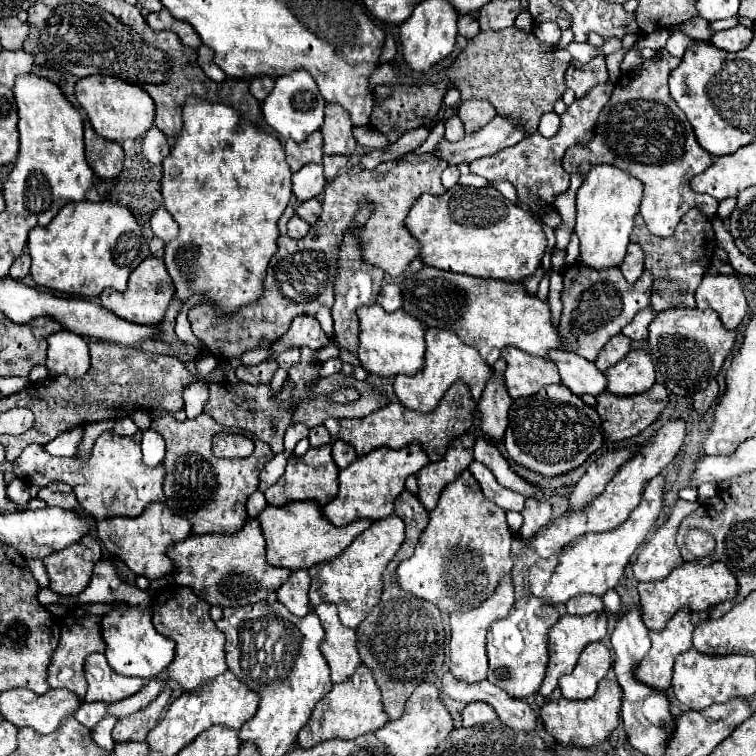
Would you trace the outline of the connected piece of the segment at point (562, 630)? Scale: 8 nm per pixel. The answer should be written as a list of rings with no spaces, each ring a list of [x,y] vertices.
[[[598,612],[598,614],[588,614],[588,616],[562,616],[552,628],[550,628],[550,638],[548,638],[548,668],[546,668],[546,678],[542,682],[540,694],[542,696],[550,696],[552,690],[558,686],[558,680],[564,674],[570,674],[576,666],[576,660],[580,656],[580,652],[584,650],[586,644],[590,642],[600,642],[606,636],[606,614]]]

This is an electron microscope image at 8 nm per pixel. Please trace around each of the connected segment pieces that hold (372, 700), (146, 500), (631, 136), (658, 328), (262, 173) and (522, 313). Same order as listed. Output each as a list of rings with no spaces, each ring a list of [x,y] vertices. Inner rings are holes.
[[[358,666],[358,670],[354,670],[354,674],[346,682],[334,684],[332,690],[316,704],[310,720],[298,734],[298,744],[302,748],[312,748],[312,746],[332,740],[332,738],[352,740],[356,736],[382,728],[386,722],[388,722],[388,716],[382,708],[380,688],[374,682],[372,672],[366,666]]]
[[[104,432],[88,458],[86,464],[80,464],[78,458],[56,458],[50,456],[44,446],[30,444],[24,452],[12,462],[14,476],[20,478],[28,486],[50,486],[54,482],[68,484],[82,508],[96,520],[104,520],[108,516],[138,516],[152,502],[164,502],[162,478],[164,466],[148,468],[142,464],[140,444],[136,444],[128,436],[118,436],[114,432]]]
[[[658,50],[654,58],[646,60],[640,68],[624,74],[620,78],[620,82],[616,84],[608,104],[604,106],[604,110],[600,112],[598,124],[596,124],[596,132],[594,132],[594,140],[588,144],[578,144],[572,146],[570,150],[566,150],[564,154],[564,170],[568,174],[580,174],[582,180],[586,176],[586,172],[590,172],[592,166],[596,164],[610,164],[616,166],[624,172],[628,172],[630,176],[638,178],[644,184],[644,196],[642,196],[642,204],[640,204],[640,216],[644,218],[648,230],[654,236],[666,238],[670,234],[674,234],[674,228],[678,226],[680,218],[690,210],[690,208],[700,208],[708,218],[712,218],[718,210],[718,200],[708,196],[708,194],[696,194],[690,188],[690,180],[704,172],[710,164],[712,164],[712,156],[706,154],[706,150],[702,150],[702,146],[696,142],[694,130],[686,118],[686,114],[676,106],[674,98],[668,92],[668,76],[670,72],[680,64],[680,58],[668,54],[666,50]]]
[[[670,308],[656,314],[648,328],[648,352],[652,354],[658,372],[668,390],[678,396],[692,396],[708,386],[708,380],[718,376],[724,358],[734,346],[734,332],[720,324],[714,310],[700,312],[698,308]]]
[[[190,98],[184,106],[184,128],[180,132],[180,136],[176,138],[176,144],[170,152],[170,156],[166,158],[166,164],[164,166],[164,178],[162,178],[162,198],[164,198],[164,208],[174,216],[174,220],[178,222],[180,226],[180,232],[178,232],[178,238],[174,238],[174,242],[168,242],[166,244],[166,252],[164,252],[164,264],[166,264],[166,270],[174,282],[174,288],[176,288],[176,298],[182,300],[182,304],[188,302],[190,296],[204,296],[206,302],[204,304],[210,304],[216,308],[216,314],[234,314],[238,312],[238,308],[246,306],[246,304],[252,304],[256,302],[262,292],[264,292],[264,276],[266,276],[266,268],[268,268],[268,262],[270,258],[274,256],[274,250],[278,250],[278,218],[282,216],[284,208],[288,206],[290,202],[290,196],[292,196],[292,172],[290,172],[290,166],[286,164],[286,158],[284,158],[284,148],[280,144],[280,140],[272,134],[266,134],[262,130],[258,130],[256,126],[248,124],[246,120],[240,118],[240,114],[230,108],[230,106],[224,106],[224,104],[212,104],[212,102],[206,102],[206,100],[200,100],[200,98]]]
[[[424,266],[420,272],[404,280],[402,304],[404,310],[414,314],[424,326],[456,332],[462,342],[480,352],[488,366],[494,366],[500,358],[500,350],[506,346],[514,346],[542,358],[546,358],[550,350],[570,352],[570,348],[562,344],[558,326],[552,326],[548,300],[528,294],[522,282],[474,278]]]

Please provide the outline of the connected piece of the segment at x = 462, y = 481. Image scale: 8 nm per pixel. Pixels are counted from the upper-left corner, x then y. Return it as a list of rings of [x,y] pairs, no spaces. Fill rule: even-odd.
[[[464,470],[454,484],[442,490],[414,554],[398,564],[396,582],[408,594],[436,604],[442,612],[466,612],[492,596],[502,578],[512,572],[510,544],[512,534],[506,524],[506,512],[494,506],[482,494],[474,476]]]

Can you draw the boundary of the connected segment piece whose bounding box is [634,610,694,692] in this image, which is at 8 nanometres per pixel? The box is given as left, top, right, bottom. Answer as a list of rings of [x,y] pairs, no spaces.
[[[690,610],[676,612],[662,632],[650,632],[652,648],[646,658],[642,658],[634,676],[650,688],[668,692],[676,658],[692,648],[692,632],[694,624],[690,620]]]

